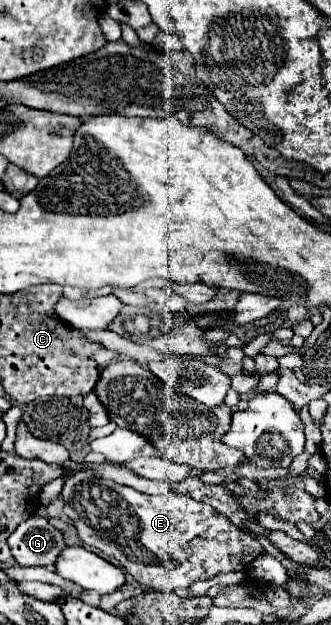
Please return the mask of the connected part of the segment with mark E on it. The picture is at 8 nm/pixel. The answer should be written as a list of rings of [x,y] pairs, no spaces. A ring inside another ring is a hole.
[[[85,469],[67,475],[61,495],[65,501],[63,511],[77,527],[79,539],[97,549],[103,557],[113,559],[137,583],[141,583],[147,589],[173,593],[179,587],[189,587],[195,581],[211,579],[217,573],[245,571],[251,565],[251,561],[263,553],[263,547],[257,539],[239,531],[239,527],[235,527],[225,515],[217,513],[211,505],[199,503],[187,495],[139,493],[111,479],[99,479],[93,471]]]

